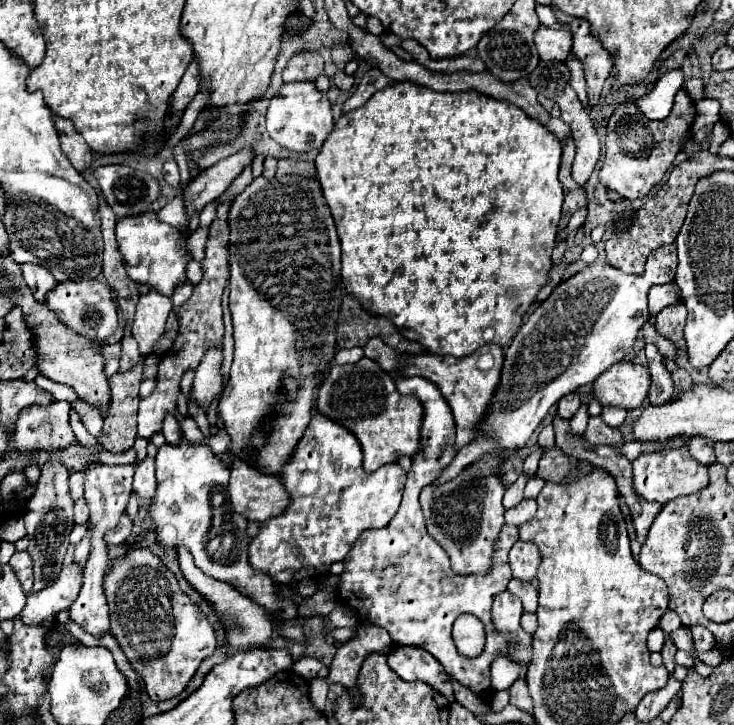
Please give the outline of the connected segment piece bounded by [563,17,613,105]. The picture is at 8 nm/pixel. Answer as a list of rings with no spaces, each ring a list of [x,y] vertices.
[[[571,17],[571,19],[563,19],[563,21],[571,21],[569,23],[571,35],[573,35],[571,53],[577,59],[581,59],[581,63],[583,63],[589,105],[597,105],[603,83],[613,69],[613,57],[611,57],[611,53],[607,53],[601,47],[601,43],[595,39],[595,35],[591,35],[591,27],[585,19]]]

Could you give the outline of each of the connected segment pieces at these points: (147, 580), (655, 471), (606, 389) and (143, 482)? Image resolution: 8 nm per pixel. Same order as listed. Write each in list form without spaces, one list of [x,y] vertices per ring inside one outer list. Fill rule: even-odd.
[[[147,547],[133,549],[123,559],[113,561],[111,571],[103,579],[103,589],[111,611],[111,633],[117,637],[133,669],[143,677],[147,695],[153,701],[163,701],[179,695],[189,685],[203,659],[207,659],[217,647],[215,629],[207,615],[181,591],[175,575]]]
[[[681,447],[681,449],[671,449],[671,451],[659,451],[659,453],[647,453],[647,455],[641,455],[639,459],[633,461],[633,485],[635,485],[635,491],[647,499],[647,501],[657,501],[657,503],[667,503],[675,497],[681,497],[681,495],[689,495],[689,493],[695,493],[699,489],[703,489],[709,481],[709,475],[707,475],[707,467],[697,463],[687,447]]]
[[[631,361],[613,363],[593,381],[593,393],[601,405],[615,405],[627,411],[639,409],[651,387],[651,373],[645,365]]]
[[[151,457],[135,463],[135,477],[133,477],[133,491],[137,491],[143,499],[151,501],[155,495],[155,463]]]

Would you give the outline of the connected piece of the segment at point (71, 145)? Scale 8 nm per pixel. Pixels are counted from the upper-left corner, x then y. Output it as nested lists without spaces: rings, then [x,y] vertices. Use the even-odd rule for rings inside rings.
[[[55,115],[55,129],[59,131],[59,143],[63,147],[63,153],[73,163],[73,167],[79,171],[89,169],[91,159],[93,159],[93,151],[87,147],[85,139],[75,131],[73,123],[69,119]]]

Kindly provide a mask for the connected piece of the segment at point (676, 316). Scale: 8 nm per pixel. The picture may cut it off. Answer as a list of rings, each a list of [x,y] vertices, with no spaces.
[[[675,303],[675,305],[667,305],[665,309],[661,309],[657,315],[657,323],[655,323],[659,335],[669,339],[681,351],[687,349],[683,333],[685,319],[687,319],[687,309],[683,307],[683,303]]]

